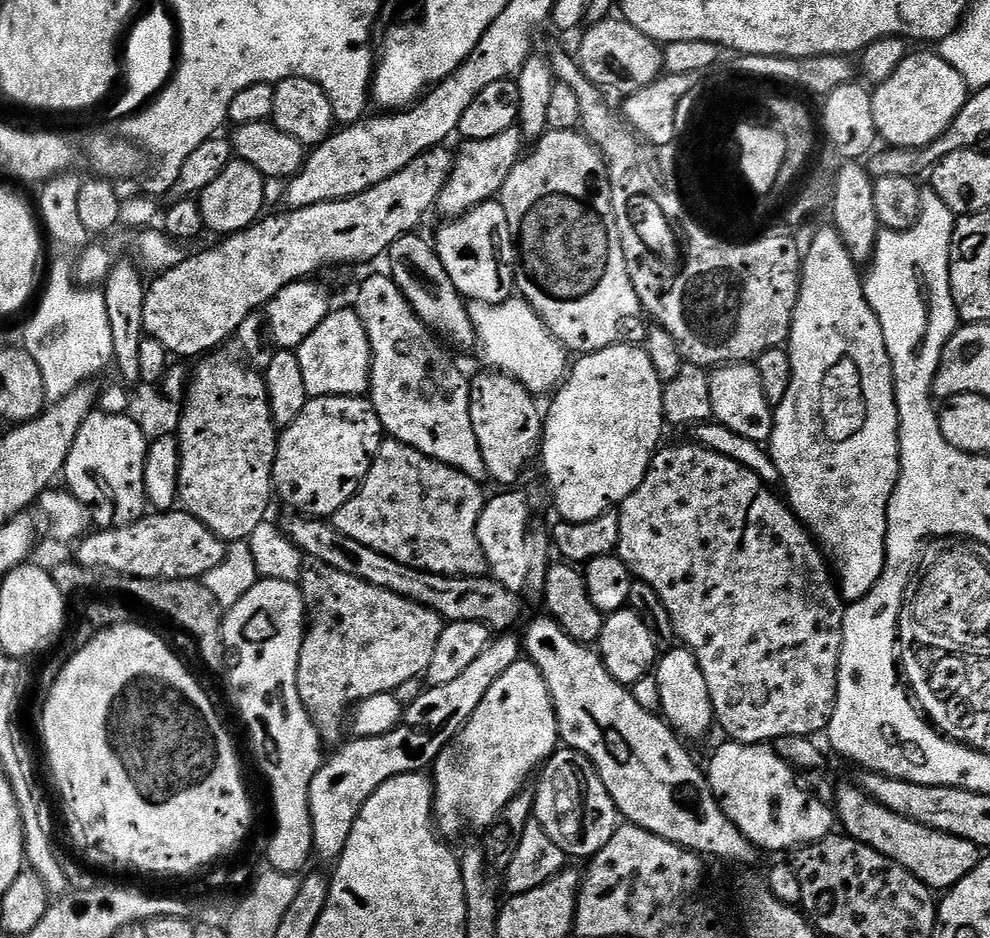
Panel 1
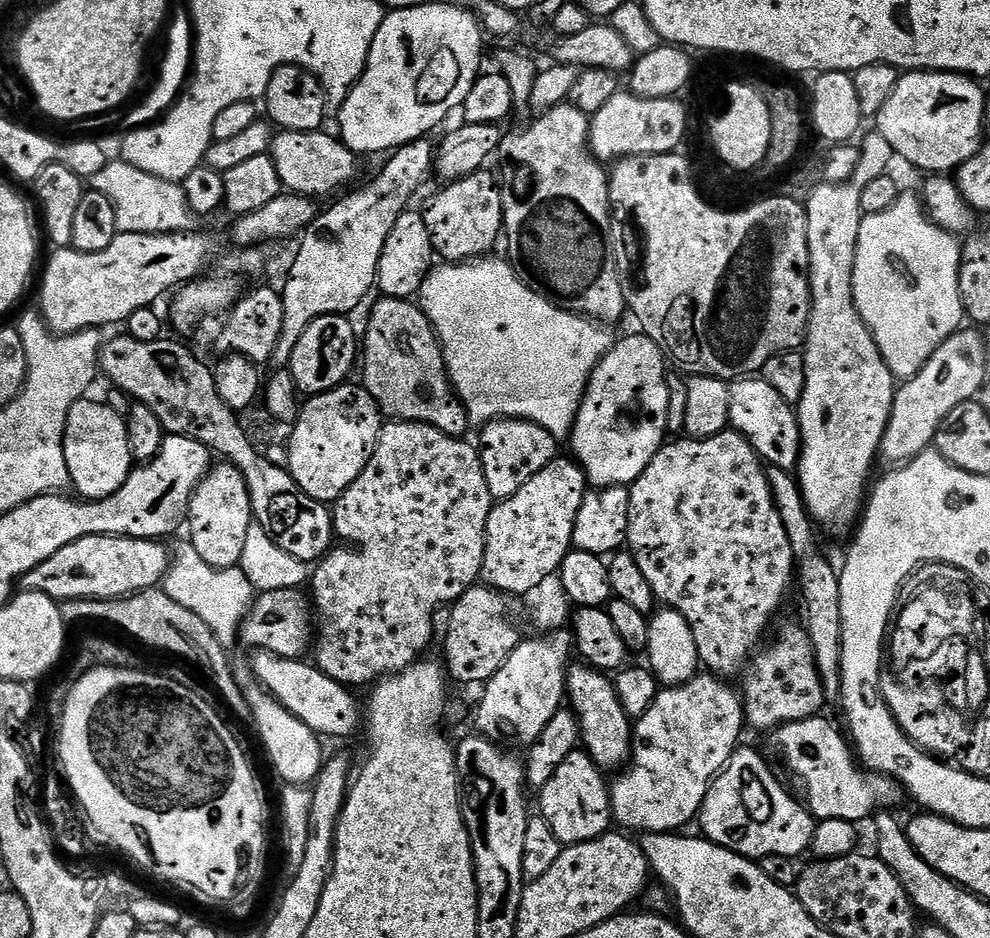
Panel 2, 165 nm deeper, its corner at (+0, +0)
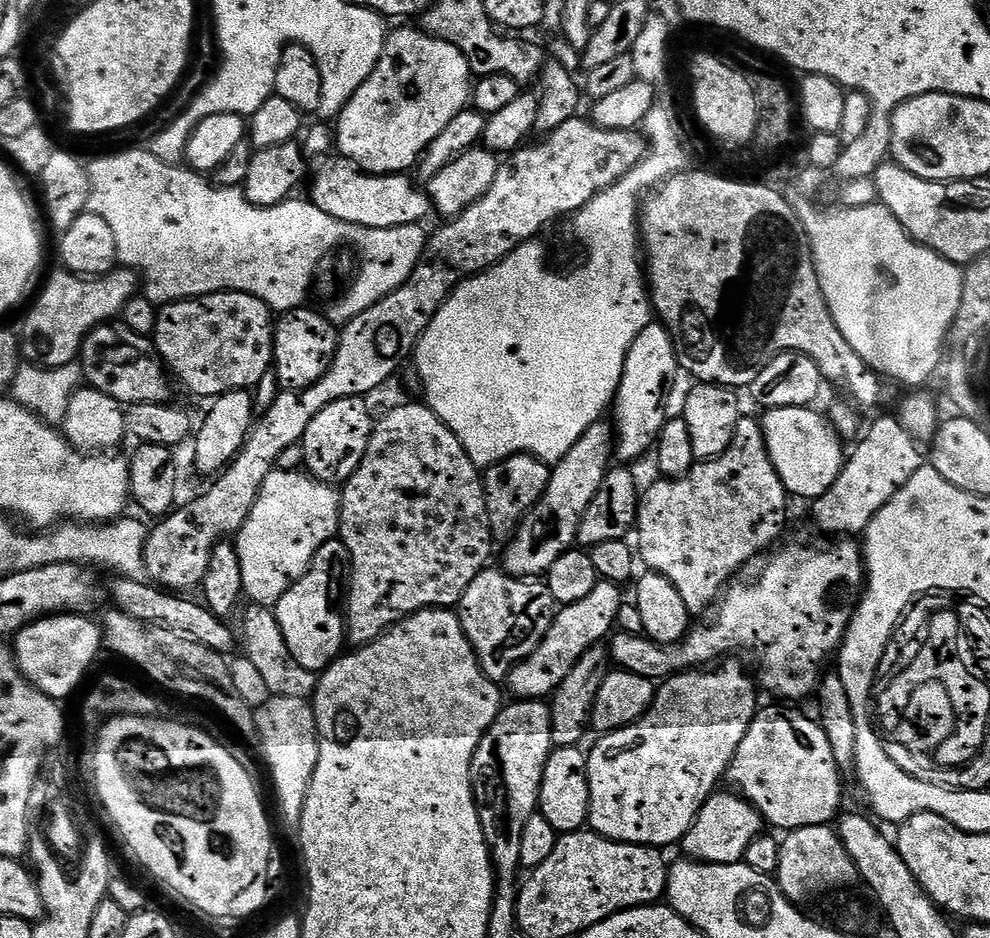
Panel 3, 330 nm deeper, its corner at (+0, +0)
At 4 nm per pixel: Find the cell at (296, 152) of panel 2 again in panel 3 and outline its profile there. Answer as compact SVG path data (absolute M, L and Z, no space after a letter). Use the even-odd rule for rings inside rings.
M339 154L329 155L317 164L320 165L317 166L316 173L312 176L310 199L318 206L318 210L326 210L330 218L338 218L342 222L357 224L363 228L389 228L390 226L420 224L428 215L433 215L431 198L419 183L412 184L411 175L389 172L386 176L377 176L374 172L363 172L354 162L350 162L345 156Z

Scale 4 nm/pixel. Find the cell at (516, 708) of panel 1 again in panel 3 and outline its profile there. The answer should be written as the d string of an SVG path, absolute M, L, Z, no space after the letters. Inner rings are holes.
M600 580L594 590L582 598L582 602L563 605L552 617L550 630L546 638L542 638L538 650L512 667L512 673L506 681L507 687L512 687L511 695L522 700L544 700L551 697L556 688L562 686L562 678L574 670L578 658L582 658L586 650L601 643L605 639L603 636L607 637L617 627L620 605L626 600L626 596L620 592L623 592L621 585Z

